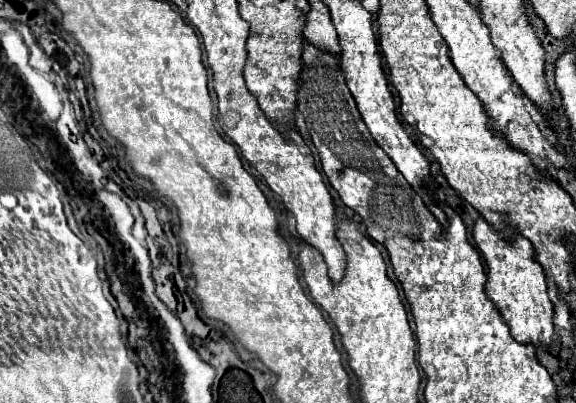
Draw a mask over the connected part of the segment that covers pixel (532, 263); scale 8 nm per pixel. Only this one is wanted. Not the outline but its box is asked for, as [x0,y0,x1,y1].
[472,215,554,349]

